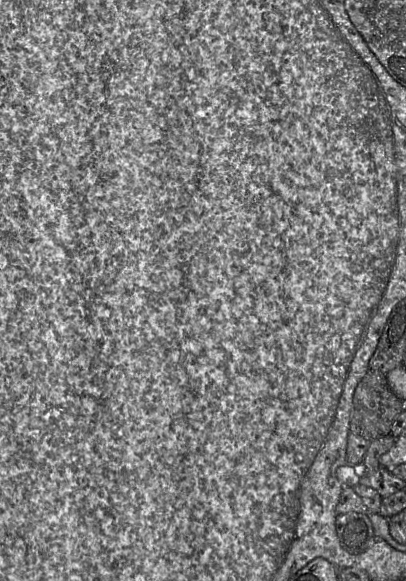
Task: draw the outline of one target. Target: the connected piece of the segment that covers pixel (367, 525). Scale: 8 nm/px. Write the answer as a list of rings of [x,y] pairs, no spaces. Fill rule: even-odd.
[[[365,513],[337,514],[336,531],[342,547],[352,554],[365,551],[375,538],[371,520]]]

